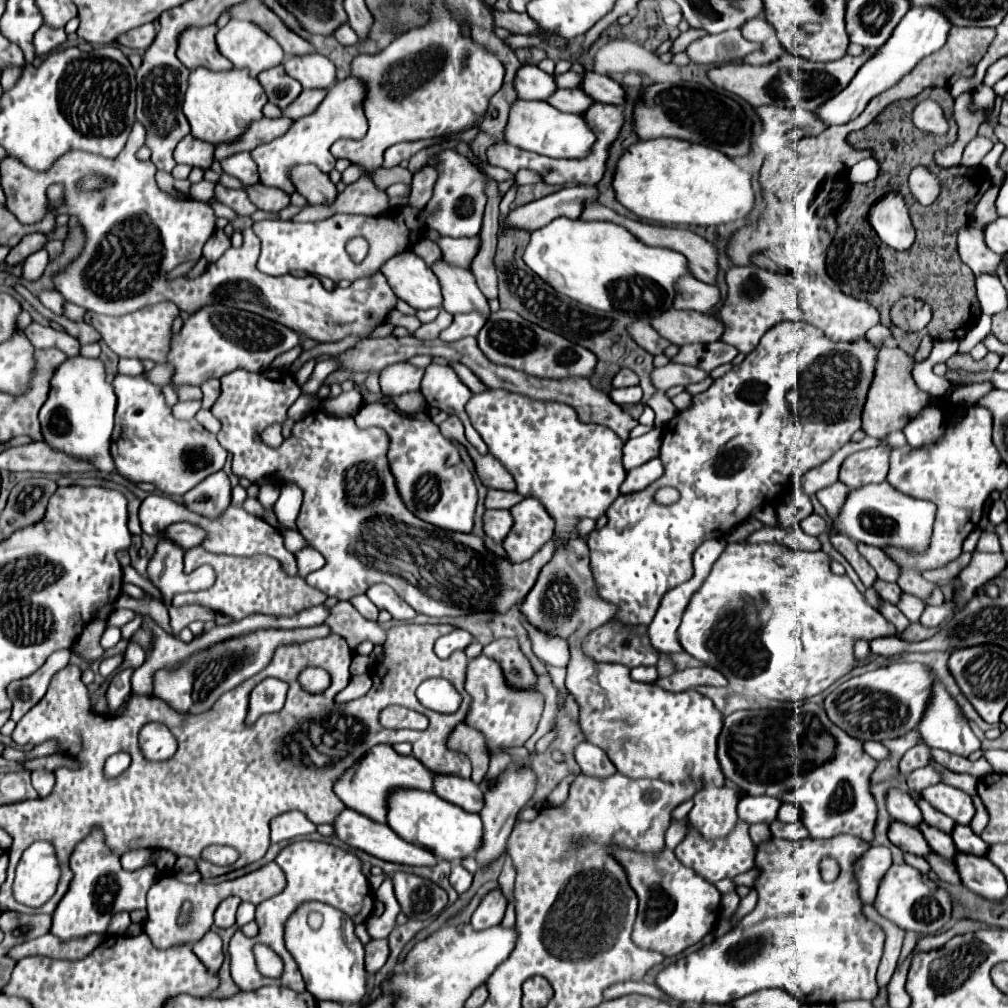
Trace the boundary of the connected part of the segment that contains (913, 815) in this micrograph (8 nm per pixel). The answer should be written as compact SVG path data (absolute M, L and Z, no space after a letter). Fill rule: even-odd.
M890 789L888 795L886 795L886 807L888 807L888 813L896 821L902 821L906 825L920 827L920 823L924 821L920 807L910 797L910 793L904 793L904 791L898 791L898 789Z

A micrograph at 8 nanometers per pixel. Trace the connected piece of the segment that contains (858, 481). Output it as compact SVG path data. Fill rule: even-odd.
M888 445L864 449L844 459L840 467L840 481L846 483L850 489L856 489L868 483L882 483L886 479L888 467L890 467Z

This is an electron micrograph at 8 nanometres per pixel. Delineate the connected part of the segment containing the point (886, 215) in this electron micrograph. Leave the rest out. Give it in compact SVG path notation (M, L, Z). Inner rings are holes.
M888 193L870 209L870 225L878 237L896 251L906 251L914 243L914 227L900 193Z

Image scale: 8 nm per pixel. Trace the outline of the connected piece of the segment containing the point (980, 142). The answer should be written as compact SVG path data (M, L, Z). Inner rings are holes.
M974 137L968 147L964 149L964 155L962 155L962 165L966 167L976 167L980 165L980 161L984 159L984 155L994 147L994 143L988 139L988 137Z

